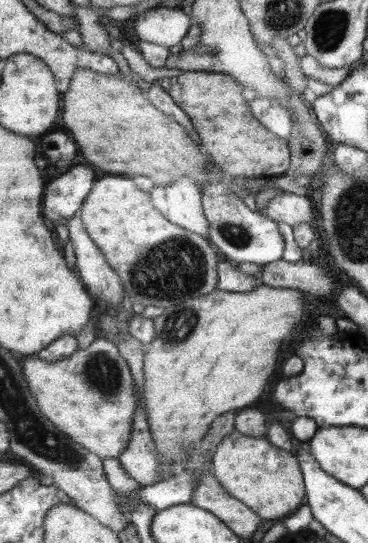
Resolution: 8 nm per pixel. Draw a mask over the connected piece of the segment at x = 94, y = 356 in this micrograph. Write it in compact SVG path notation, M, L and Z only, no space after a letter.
M97 337L87 348L79 351L77 350L70 358L61 360L55 363L47 363L41 358L37 358L33 355L29 357L20 357L25 358L25 360L20 360L23 362L22 371L26 375L27 382L30 385L30 389L34 393L34 397L37 399L39 406L41 407L42 413L46 415L46 418L50 420L51 423L59 430L62 431L65 435L69 436L71 439L74 439L75 442L81 444L81 446L87 447L87 450L93 451L98 455L99 458L105 460L106 458L119 458L122 456L122 452L127 448L128 442L131 438L131 425L133 425L133 417L136 413L136 398L135 398L135 386L133 377L129 371L126 360L123 359L121 352L118 350L118 346L115 345L107 338Z

